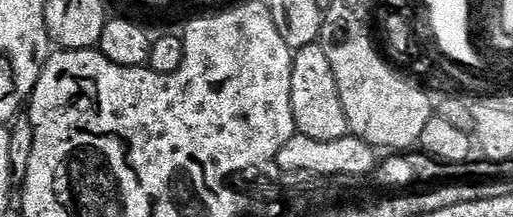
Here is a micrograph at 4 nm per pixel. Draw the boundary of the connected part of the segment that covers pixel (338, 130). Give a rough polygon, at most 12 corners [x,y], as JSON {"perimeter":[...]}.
{"perimeter":[[318,42],[294,51],[298,133],[348,137],[341,92]]}

